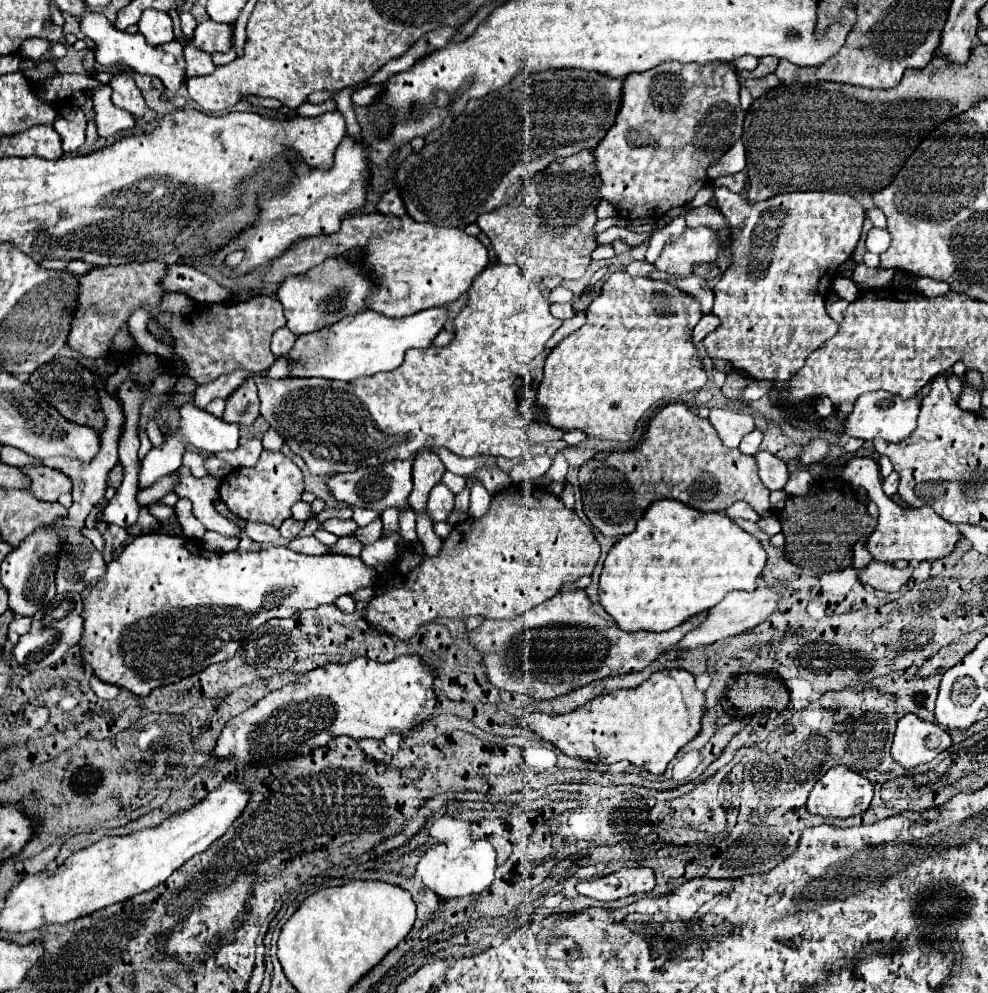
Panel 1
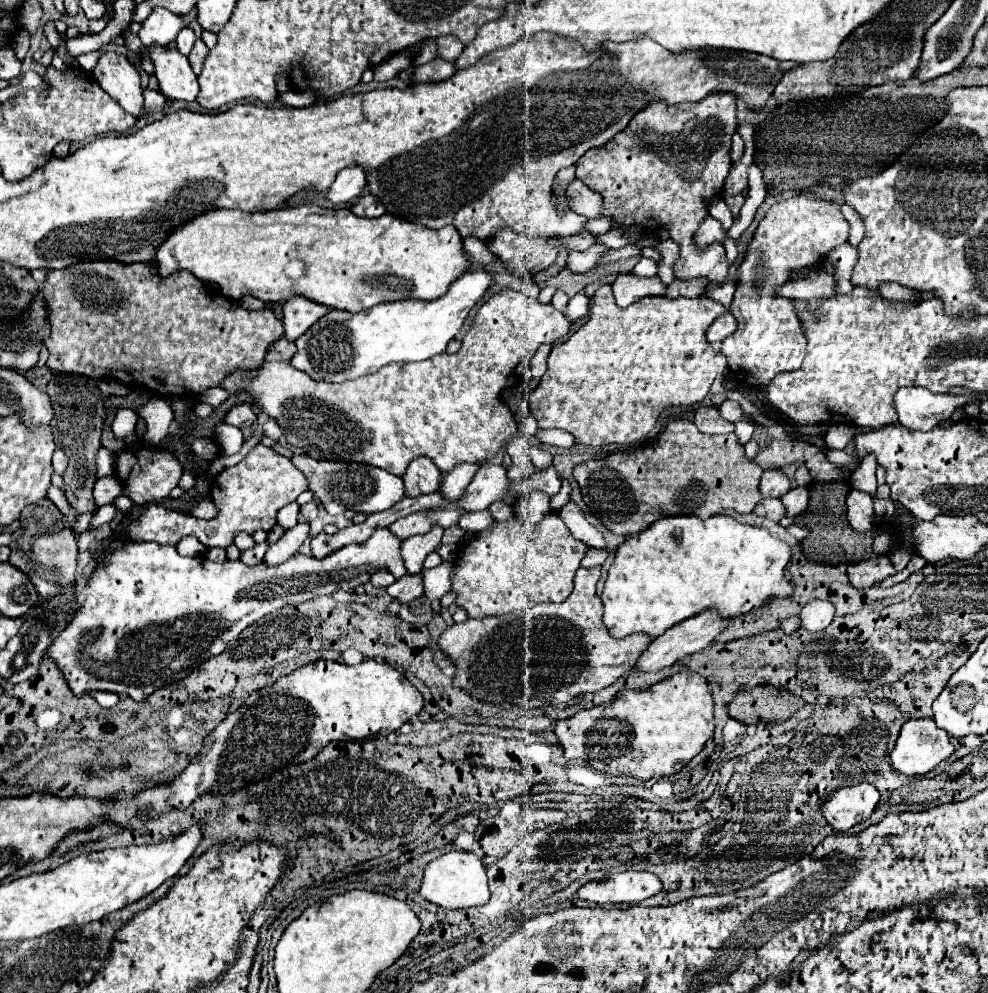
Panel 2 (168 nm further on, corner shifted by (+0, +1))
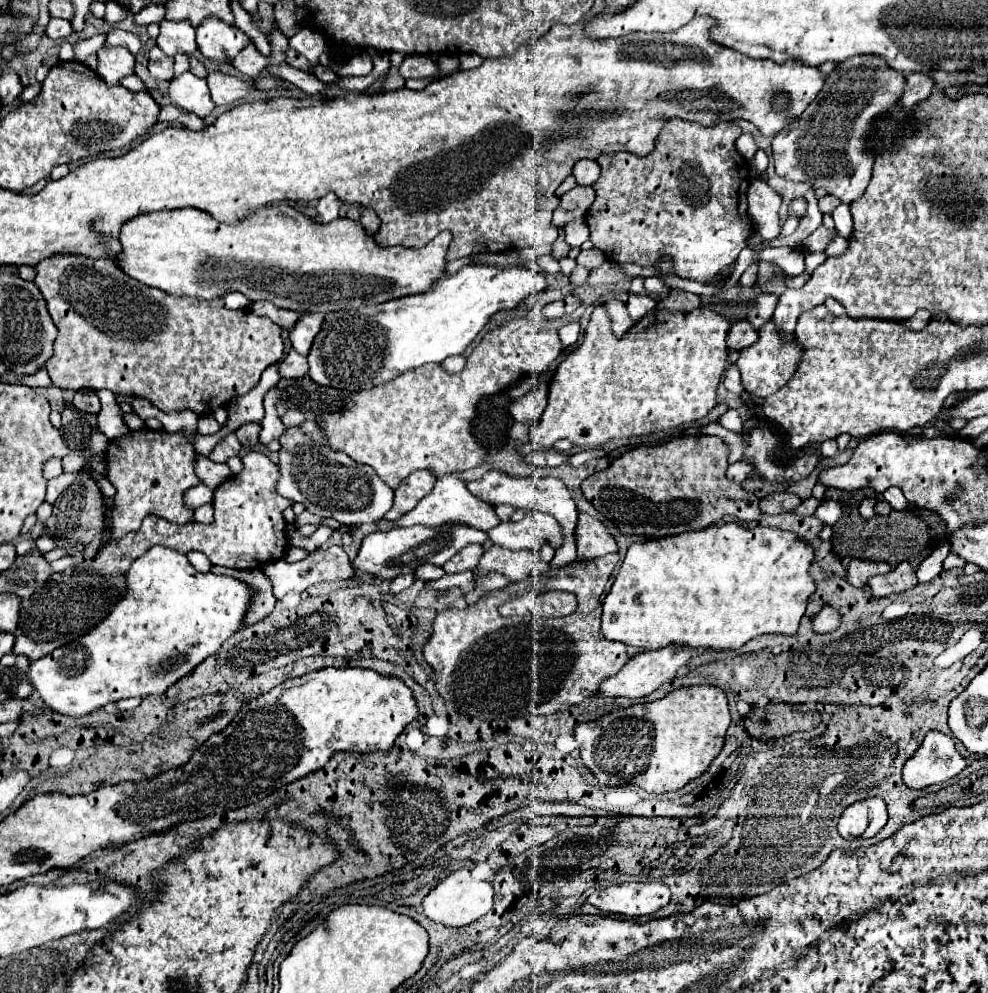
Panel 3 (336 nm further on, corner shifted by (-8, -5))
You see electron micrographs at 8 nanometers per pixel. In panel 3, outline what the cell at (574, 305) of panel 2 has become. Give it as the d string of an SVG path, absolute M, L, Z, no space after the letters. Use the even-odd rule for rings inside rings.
M569 322L559 330L559 338L561 338L561 348L569 348L573 344L579 342L579 322Z

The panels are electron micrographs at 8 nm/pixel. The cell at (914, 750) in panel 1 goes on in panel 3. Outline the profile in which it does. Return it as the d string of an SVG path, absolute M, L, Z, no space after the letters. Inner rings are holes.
M929 732L919 750L903 766L903 782L909 788L927 788L963 772L967 760L957 752L951 736Z

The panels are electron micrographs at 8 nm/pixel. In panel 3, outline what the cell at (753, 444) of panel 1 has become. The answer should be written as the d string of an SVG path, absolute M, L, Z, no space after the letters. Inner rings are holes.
M735 462L735 464L731 464L731 466L727 468L727 472L725 472L725 476L727 476L729 480L737 482L737 484L741 484L749 474L751 474L751 466L749 466L747 462Z

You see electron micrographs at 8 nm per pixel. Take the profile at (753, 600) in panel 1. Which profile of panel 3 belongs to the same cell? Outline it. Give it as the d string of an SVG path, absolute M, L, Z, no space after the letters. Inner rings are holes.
M653 650L653 652L639 652L637 656L633 656L615 676L605 678L597 690L595 696L603 696L603 698L643 698L647 694L651 694L653 690L657 690L663 682L671 680L677 676L677 670L683 668L691 658L693 658L695 650Z

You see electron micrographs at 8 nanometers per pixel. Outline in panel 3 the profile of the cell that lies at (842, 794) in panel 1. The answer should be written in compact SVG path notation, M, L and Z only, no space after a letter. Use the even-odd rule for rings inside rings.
M869 798L863 802L855 802L855 806L843 810L837 824L837 832L845 840L871 838L885 824L887 824L885 802L881 798Z

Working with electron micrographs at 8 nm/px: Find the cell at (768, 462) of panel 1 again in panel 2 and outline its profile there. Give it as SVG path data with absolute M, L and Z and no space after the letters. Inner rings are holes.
M769 468L769 470L763 472L763 476L761 476L761 486L759 486L763 498L767 498L767 496L779 498L779 496L783 496L789 488L791 488L791 480L789 480L779 468Z

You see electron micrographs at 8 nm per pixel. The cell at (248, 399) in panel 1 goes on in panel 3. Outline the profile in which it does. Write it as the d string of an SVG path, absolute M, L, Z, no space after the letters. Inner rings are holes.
M249 422L249 424L243 424L235 434L243 444L243 448L253 448L259 442L259 432L261 432L261 426L257 422Z

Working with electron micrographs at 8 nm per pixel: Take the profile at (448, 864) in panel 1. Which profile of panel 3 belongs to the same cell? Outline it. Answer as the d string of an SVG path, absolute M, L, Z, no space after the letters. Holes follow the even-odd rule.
M461 868L447 876L443 882L439 882L425 898L423 898L423 914L443 926L449 928L461 928L477 918L485 916L493 906L493 886L483 880L475 880L467 868Z

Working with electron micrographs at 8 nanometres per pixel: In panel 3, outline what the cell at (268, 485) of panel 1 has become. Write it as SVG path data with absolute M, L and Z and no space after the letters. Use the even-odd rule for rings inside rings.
M255 450L243 456L243 464L245 468L241 474L227 478L215 490L215 522L189 522L179 526L159 516L147 516L139 530L129 532L119 540L109 540L93 558L81 560L77 566L67 568L65 572L51 574L43 588L35 590L31 598L21 602L19 624L13 632L13 654L23 654L29 660L37 660L93 630L127 590L125 576L131 564L155 544L163 544L181 554L197 550L211 558L213 564L219 562L219 566L237 570L255 570L265 562L283 558L289 548L283 510L289 508L291 502L275 494L275 482L279 478L277 466L265 454Z

